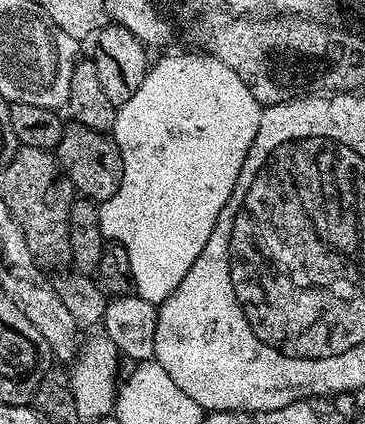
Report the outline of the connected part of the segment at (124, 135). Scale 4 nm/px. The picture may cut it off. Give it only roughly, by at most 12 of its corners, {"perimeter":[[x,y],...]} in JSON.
{"perimeter":[[214,57],[154,60],[97,205],[136,296],[199,259],[263,112]]}

